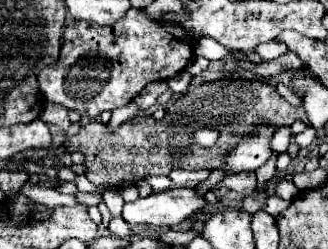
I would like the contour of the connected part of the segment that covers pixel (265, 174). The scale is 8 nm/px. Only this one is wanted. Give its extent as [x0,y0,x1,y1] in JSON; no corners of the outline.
[256,151,279,182]

